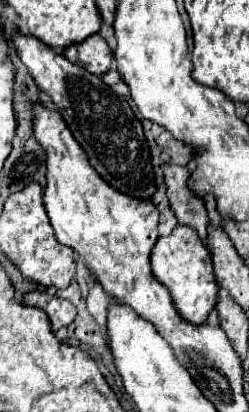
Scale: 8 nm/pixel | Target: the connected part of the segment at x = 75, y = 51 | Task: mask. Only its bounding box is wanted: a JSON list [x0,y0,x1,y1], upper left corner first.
[63,33,111,75]

